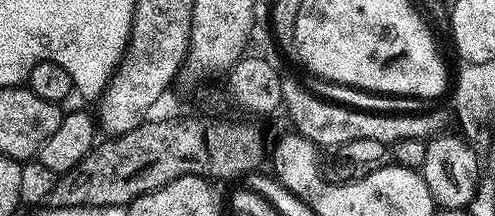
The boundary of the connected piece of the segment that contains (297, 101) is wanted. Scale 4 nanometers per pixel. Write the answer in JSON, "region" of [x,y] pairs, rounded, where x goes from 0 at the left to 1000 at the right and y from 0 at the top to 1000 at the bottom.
{"region":[[[582,389],[576,403],[576,449],[572,463],[572,514],[584,528],[584,551],[592,565],[590,602],[608,625],[620,653],[628,653],[642,690],[671,690],[689,681],[695,662],[709,653],[733,653],[745,639],[747,653],[774,653],[782,667],[804,662],[810,644],[857,644],[861,653],[877,639],[877,606],[867,593],[867,551],[857,528],[846,551],[816,551],[810,523],[764,523],[760,514],[725,514],[717,495],[691,495],[646,435],[622,421],[604,389]]]}

